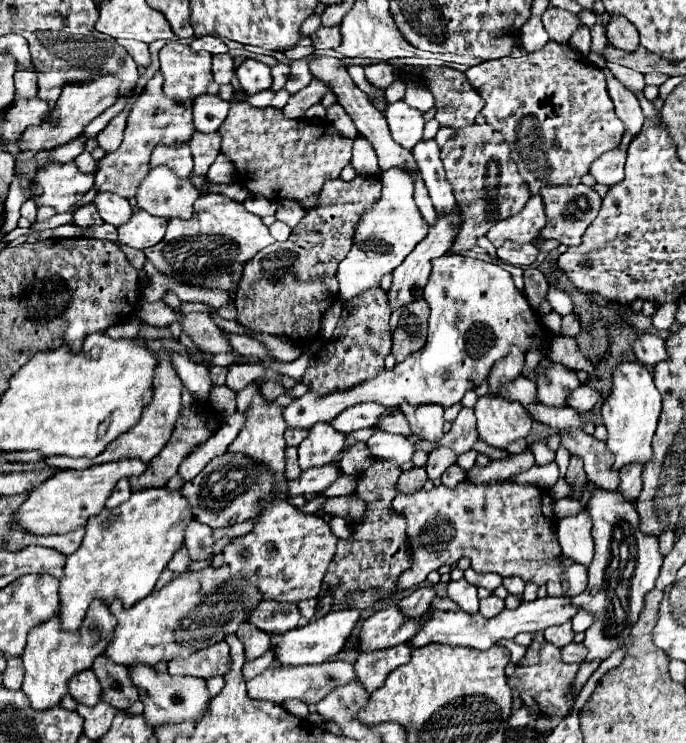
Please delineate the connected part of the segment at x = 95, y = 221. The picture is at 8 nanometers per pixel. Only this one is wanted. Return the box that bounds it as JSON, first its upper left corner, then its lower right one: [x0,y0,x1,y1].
[73,202,104,228]

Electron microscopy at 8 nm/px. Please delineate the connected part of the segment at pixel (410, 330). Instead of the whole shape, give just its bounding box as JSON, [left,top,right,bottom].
[393,298,429,362]

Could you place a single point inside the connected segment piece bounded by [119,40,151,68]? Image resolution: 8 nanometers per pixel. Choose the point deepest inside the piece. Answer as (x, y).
(139, 52)

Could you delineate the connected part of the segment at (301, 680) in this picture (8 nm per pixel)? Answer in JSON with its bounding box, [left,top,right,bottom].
[247,662,357,704]

